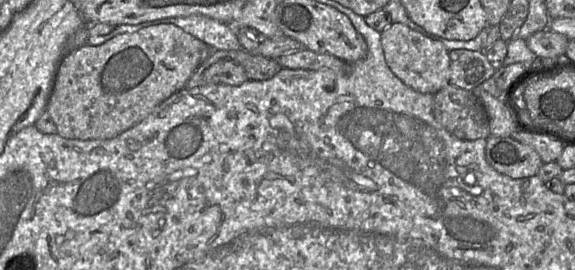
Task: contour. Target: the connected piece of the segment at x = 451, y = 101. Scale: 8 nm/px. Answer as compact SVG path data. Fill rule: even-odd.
M448 84L433 95L433 115L446 131L460 140L491 136L488 115L472 91Z

